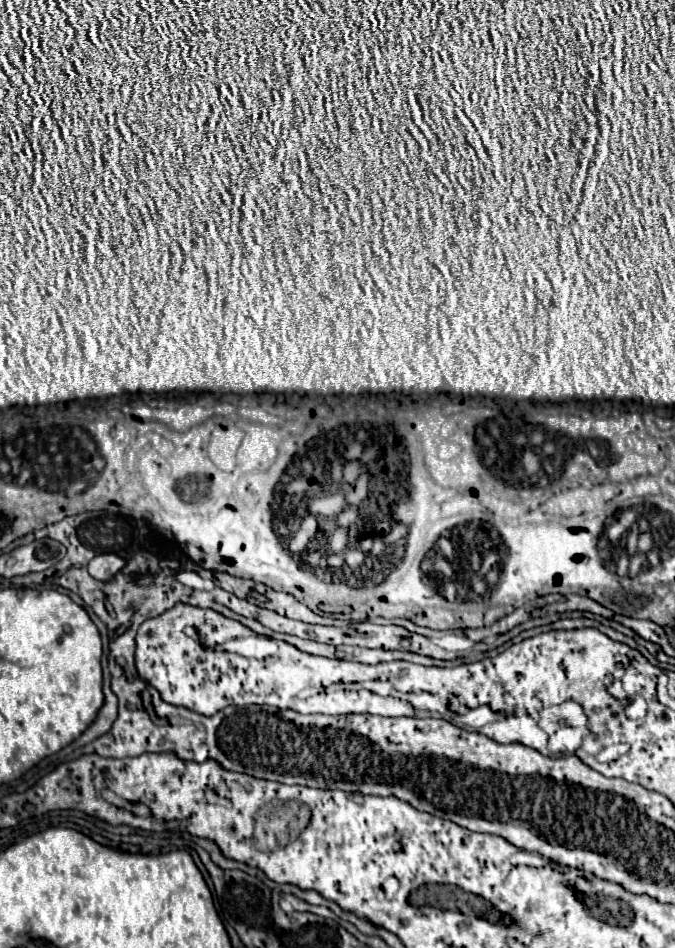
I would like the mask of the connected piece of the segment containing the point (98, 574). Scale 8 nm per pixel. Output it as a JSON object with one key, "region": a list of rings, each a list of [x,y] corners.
{"region":[[[102,553],[102,555],[96,555],[92,561],[90,561],[90,575],[98,581],[108,581],[112,579],[122,567],[124,567],[124,559],[120,559],[118,555],[114,553]]]}

